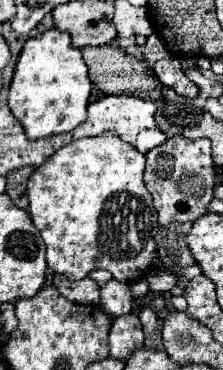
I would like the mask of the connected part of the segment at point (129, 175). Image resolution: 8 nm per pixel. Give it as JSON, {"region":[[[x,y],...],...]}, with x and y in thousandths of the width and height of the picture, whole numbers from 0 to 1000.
{"region":[[[439,365],[323,381],[135,473],[126,576],[206,657],[206,711],[233,732],[314,743],[314,754],[377,754],[422,727],[475,727],[547,765],[601,765],[682,732],[709,586],[682,527],[646,505],[646,441],[655,424],[520,365]]]}

